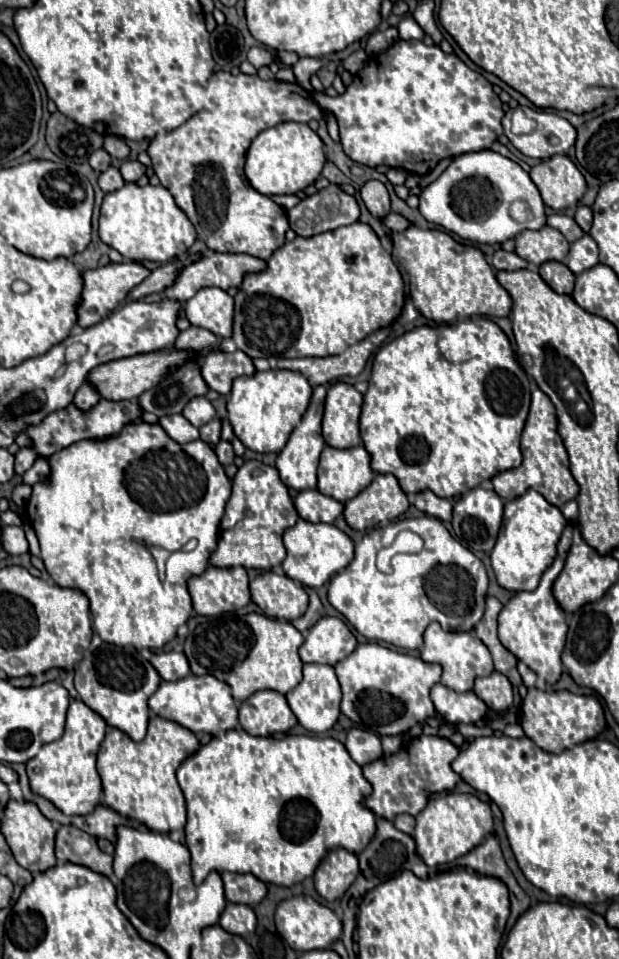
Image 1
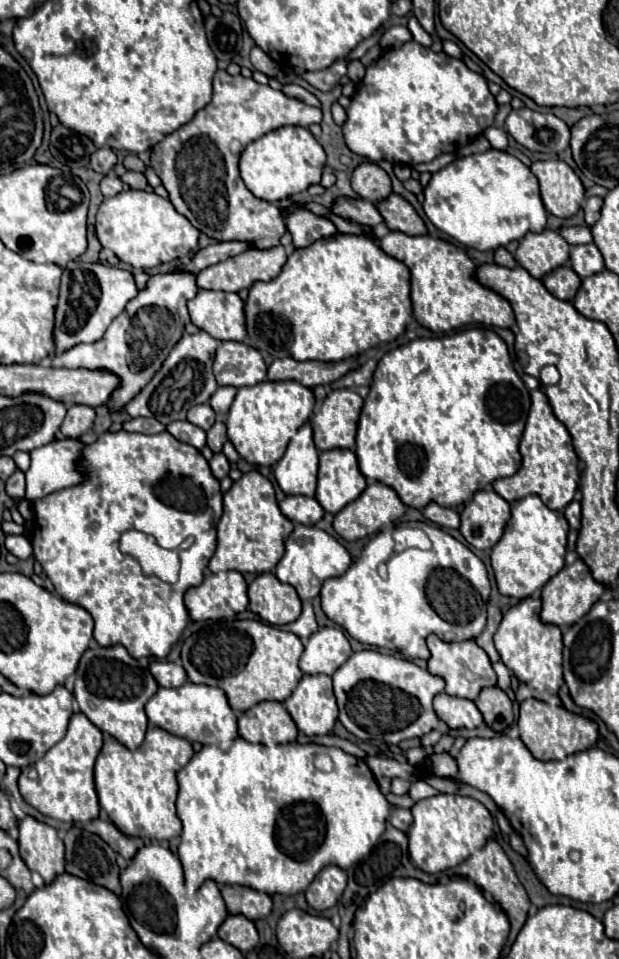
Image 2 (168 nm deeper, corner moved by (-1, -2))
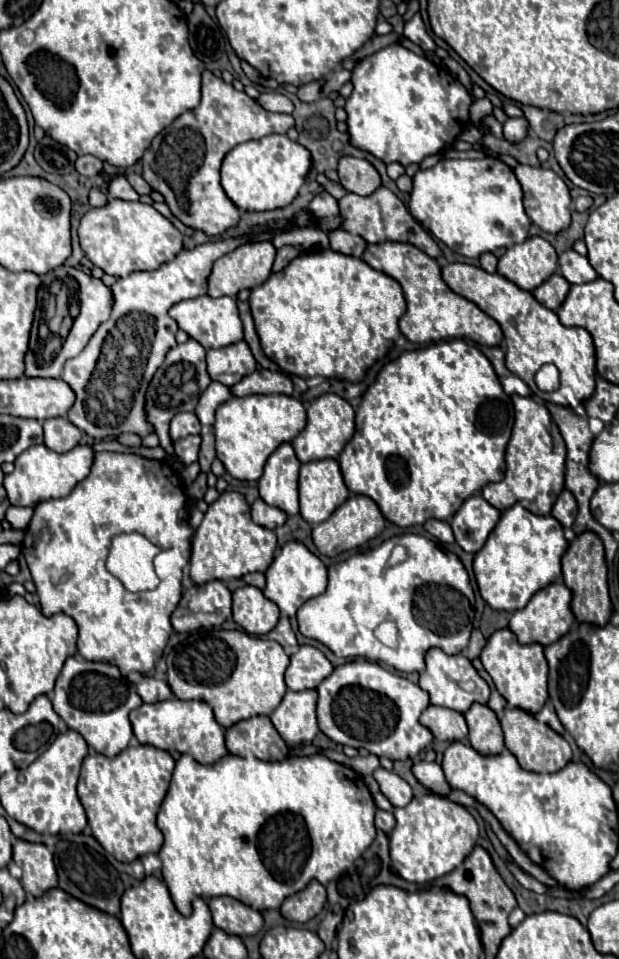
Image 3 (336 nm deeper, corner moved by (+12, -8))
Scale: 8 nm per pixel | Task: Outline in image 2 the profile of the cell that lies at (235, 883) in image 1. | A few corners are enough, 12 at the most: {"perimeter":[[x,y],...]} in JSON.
{"perimeter":[[222,885],[228,911],[254,921],[266,917],[272,899],[250,887]]}

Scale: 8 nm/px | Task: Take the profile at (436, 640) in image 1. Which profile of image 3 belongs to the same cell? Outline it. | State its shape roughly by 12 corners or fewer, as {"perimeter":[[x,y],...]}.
{"perimeter":[[429,649],[419,687],[431,703],[465,713],[489,685],[465,655]]}

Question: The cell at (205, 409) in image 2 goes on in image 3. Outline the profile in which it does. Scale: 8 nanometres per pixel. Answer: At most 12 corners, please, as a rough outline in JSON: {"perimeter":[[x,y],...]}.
{"perimeter":[[177,413],[169,427],[173,443],[187,435],[199,435],[195,413]]}

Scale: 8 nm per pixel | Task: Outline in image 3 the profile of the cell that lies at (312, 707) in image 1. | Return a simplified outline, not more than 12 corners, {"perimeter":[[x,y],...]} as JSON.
{"perimeter":[[287,691],[269,717],[287,745],[319,733],[317,691]]}

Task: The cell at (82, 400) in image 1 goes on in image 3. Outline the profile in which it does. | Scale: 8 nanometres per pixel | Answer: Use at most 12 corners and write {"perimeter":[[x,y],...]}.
{"perimeter":[[65,417],[45,419],[45,445],[67,453],[81,431]]}

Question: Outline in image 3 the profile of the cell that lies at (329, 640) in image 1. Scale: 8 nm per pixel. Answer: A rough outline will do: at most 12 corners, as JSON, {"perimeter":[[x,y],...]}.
{"perimeter":[[303,645],[291,655],[291,691],[317,689],[333,673],[329,659]]}

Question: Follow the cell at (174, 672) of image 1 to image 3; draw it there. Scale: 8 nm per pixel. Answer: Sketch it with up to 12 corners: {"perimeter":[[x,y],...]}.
{"perimeter":[[145,677],[137,685],[143,703],[173,699],[167,681]]}

